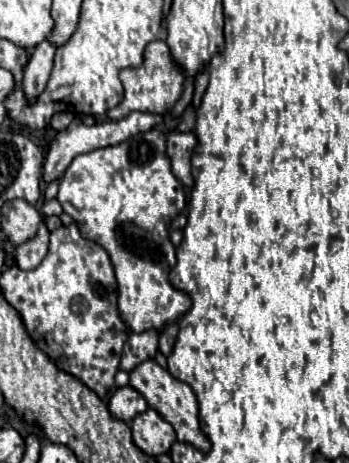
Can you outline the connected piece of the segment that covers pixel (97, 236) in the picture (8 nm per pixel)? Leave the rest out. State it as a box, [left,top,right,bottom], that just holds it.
[58,130,188,332]

